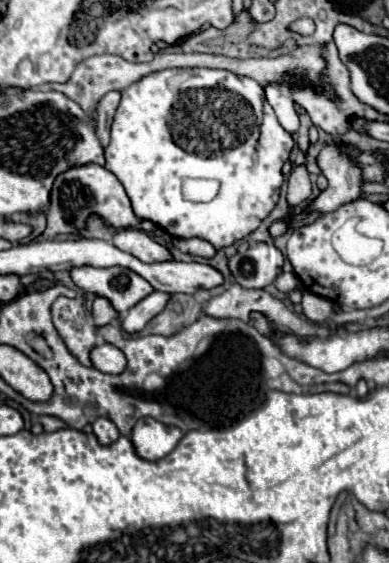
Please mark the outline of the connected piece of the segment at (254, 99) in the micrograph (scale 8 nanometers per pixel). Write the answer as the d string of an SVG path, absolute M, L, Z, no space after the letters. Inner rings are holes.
M163 69L163 71L151 73L151 75L135 81L133 85L129 85L127 89L121 91L121 103L115 111L115 119L113 119L113 125L111 125L111 143L105 149L105 159L107 159L105 167L125 187L125 193L131 199L133 211L137 213L139 219L153 221L157 227L161 227L163 231L167 231L169 235L173 235L177 239L199 237L199 239L209 241L217 249L223 249L223 247L233 245L235 241L247 237L249 233L253 233L261 225L261 221L273 211L273 207L277 205L277 199L279 199L279 189L283 185L281 167L289 159L289 153L291 153L293 145L295 145L293 137L279 125L271 105L265 101L263 87L257 81L253 81L249 77L239 77L231 71L221 71L221 69ZM183 179L213 179L213 181L219 181L221 183L221 193L213 203L185 203L183 195L181 195L181 181Z

